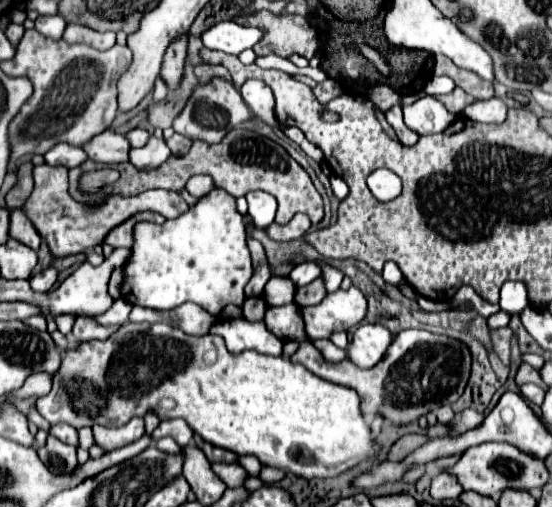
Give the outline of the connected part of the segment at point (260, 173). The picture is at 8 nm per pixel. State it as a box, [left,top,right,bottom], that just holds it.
[70,129,324,225]

